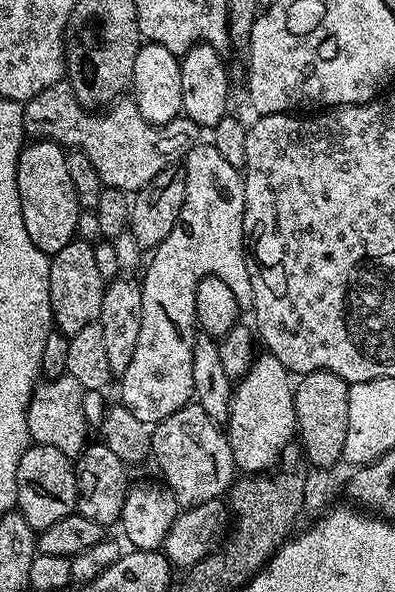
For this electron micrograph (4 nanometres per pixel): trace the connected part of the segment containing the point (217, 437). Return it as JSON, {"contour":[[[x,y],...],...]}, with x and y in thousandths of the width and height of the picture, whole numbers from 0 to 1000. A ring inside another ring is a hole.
{"contour":[[[494,682],[451,689],[441,703],[420,703],[420,709],[392,715],[385,728],[385,774],[415,806],[405,806],[413,819],[433,828],[453,853],[466,858],[522,851],[522,845],[575,836],[603,801],[575,731]]]}

